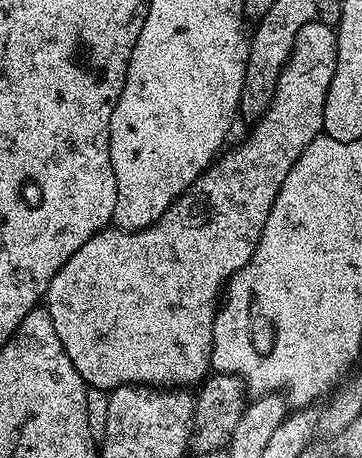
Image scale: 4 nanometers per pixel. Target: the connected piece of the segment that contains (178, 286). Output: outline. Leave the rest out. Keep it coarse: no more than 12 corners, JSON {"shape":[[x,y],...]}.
{"shape":[[306,22],[241,144],[148,228],[109,226],[46,307],[89,389],[199,385],[218,301],[324,131]]}

